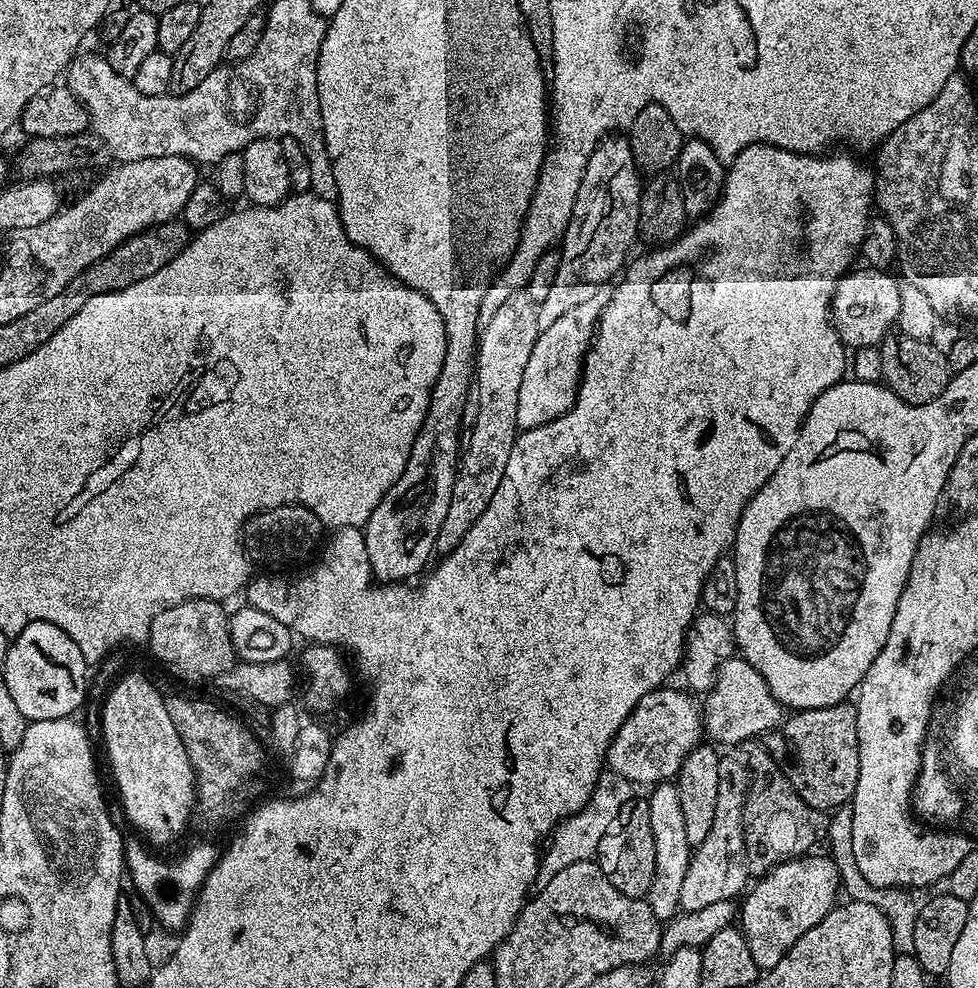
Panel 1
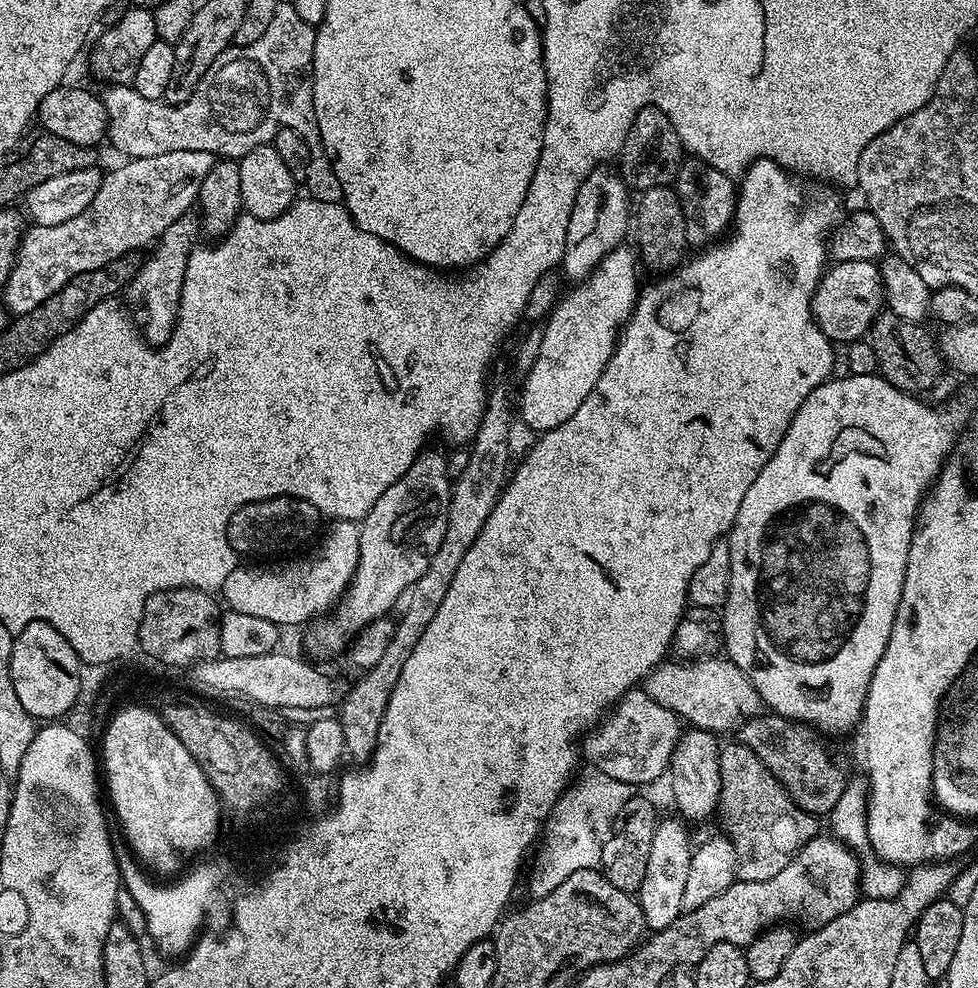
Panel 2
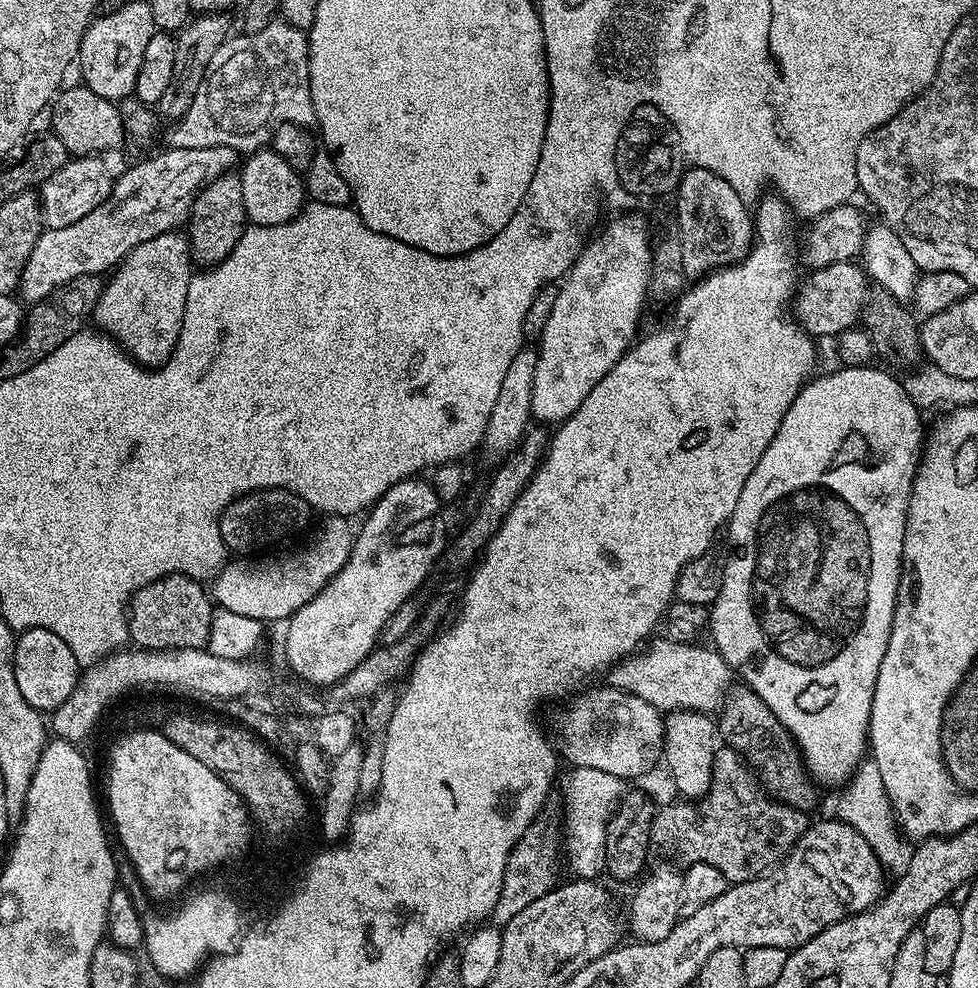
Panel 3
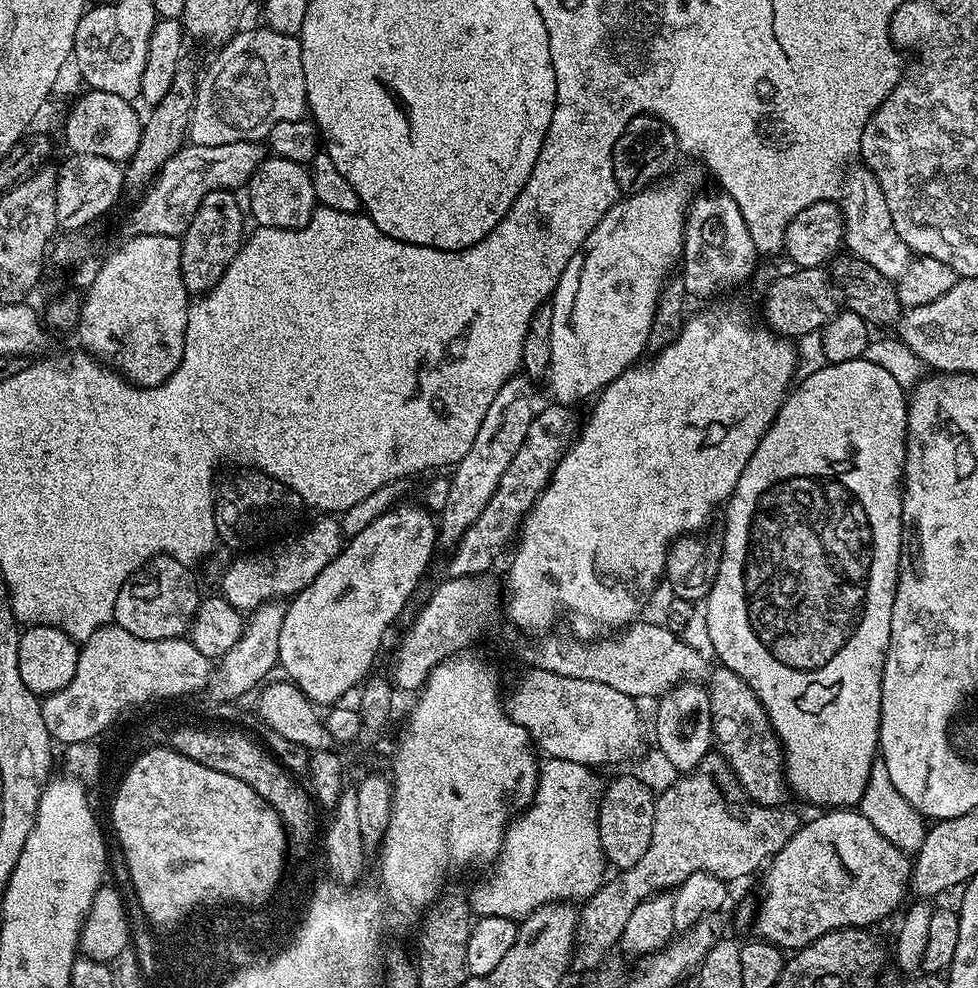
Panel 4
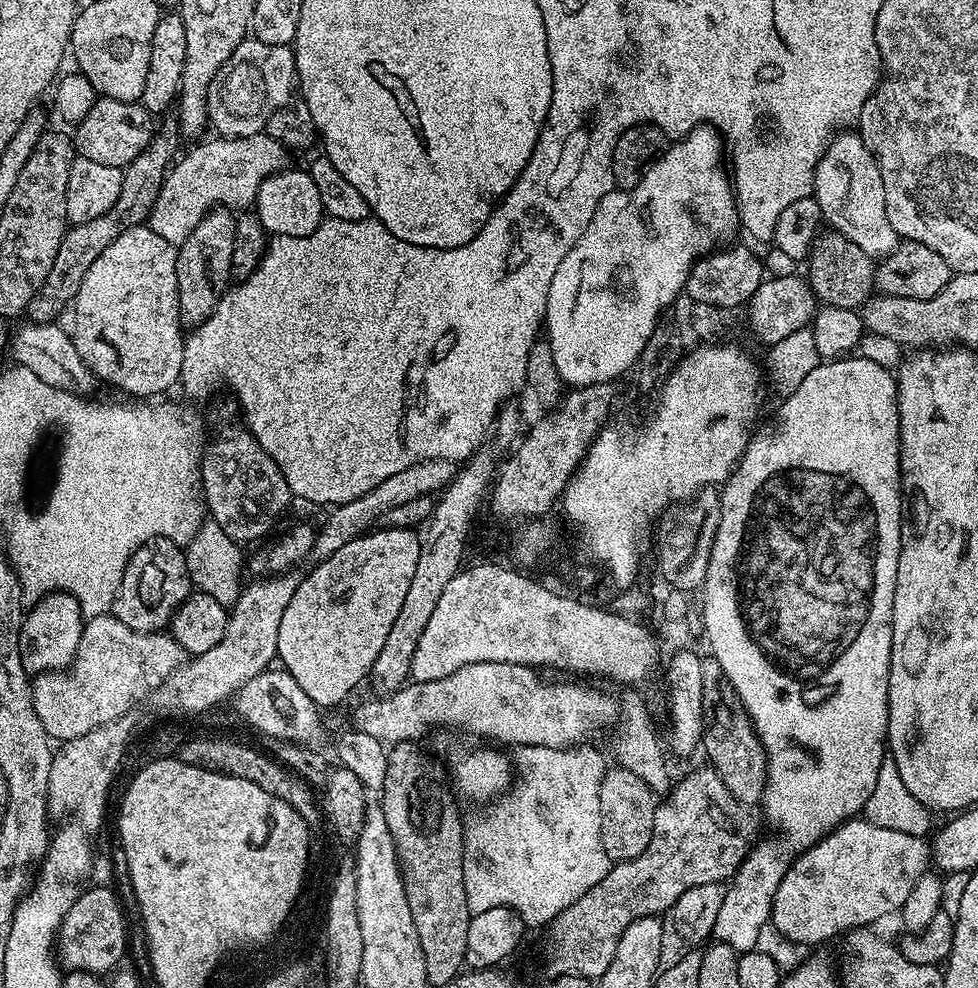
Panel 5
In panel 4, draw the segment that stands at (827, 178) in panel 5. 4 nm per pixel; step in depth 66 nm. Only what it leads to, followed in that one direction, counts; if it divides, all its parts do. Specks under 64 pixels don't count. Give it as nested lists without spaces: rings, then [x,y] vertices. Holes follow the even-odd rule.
[[[863,166],[849,167],[838,205],[844,215],[844,241],[847,251],[862,262],[870,262],[870,266],[874,266],[874,270],[878,270],[878,274],[882,274],[887,280],[899,280],[909,266],[910,253],[906,242],[898,238],[898,230],[894,230],[890,206],[886,206],[882,186],[875,174]]]

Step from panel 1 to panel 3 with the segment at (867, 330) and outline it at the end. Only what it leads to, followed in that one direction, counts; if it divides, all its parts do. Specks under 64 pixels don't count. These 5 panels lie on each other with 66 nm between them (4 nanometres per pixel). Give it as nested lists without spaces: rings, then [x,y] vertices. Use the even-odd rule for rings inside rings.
[[[838,262],[834,266],[815,269],[811,275],[812,277],[805,284],[803,281],[797,287],[794,299],[790,305],[795,319],[802,325],[804,331],[813,338],[821,338],[820,336],[835,338],[848,328],[857,327],[858,321],[861,319],[864,311],[864,301],[870,295],[870,280],[866,275],[865,269],[856,262]]]

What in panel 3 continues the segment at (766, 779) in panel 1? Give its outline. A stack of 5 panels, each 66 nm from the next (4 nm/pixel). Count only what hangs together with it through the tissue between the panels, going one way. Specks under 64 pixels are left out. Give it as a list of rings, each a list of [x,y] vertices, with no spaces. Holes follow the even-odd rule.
[[[727,746],[717,747],[714,754],[714,766],[712,767],[712,785],[710,790],[705,796],[701,796],[699,800],[695,802],[689,802],[683,798],[677,799],[677,804],[668,804],[665,808],[661,807],[656,813],[656,817],[652,819],[652,843],[658,849],[661,848],[668,857],[673,861],[681,862],[684,866],[689,866],[696,863],[706,863],[710,866],[716,867],[721,871],[721,874],[725,876],[729,885],[741,884],[747,880],[753,880],[759,876],[765,875],[772,871],[789,852],[792,851],[792,847],[800,841],[802,834],[810,826],[810,816],[807,812],[799,812],[797,808],[792,808],[789,804],[784,804],[774,796],[769,796],[764,788],[760,785],[759,780],[756,779],[756,773],[744,763],[744,759],[734,751],[733,748]]]

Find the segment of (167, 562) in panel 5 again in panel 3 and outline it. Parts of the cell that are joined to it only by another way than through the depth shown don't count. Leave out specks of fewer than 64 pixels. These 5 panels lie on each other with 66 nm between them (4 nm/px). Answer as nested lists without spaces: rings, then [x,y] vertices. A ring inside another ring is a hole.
[[[173,574],[142,586],[128,602],[128,635],[138,648],[204,648],[214,611],[213,601],[198,580]]]

